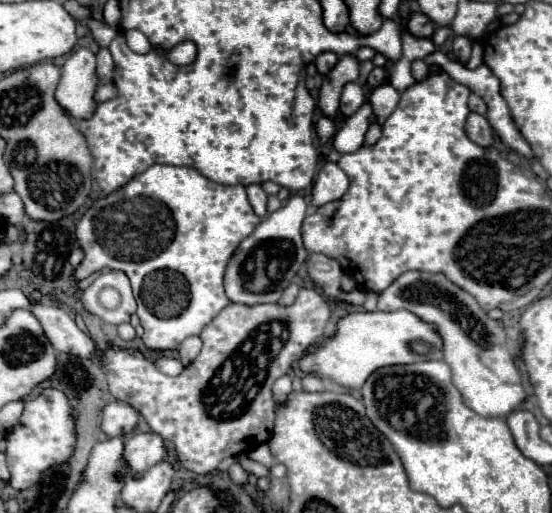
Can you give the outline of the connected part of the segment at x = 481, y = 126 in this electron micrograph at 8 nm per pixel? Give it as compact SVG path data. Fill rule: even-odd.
M470 112L468 120L466 120L466 134L468 138L472 138L472 142L476 142L478 146L492 146L494 144L494 130L490 126L490 122L486 120L486 116Z

